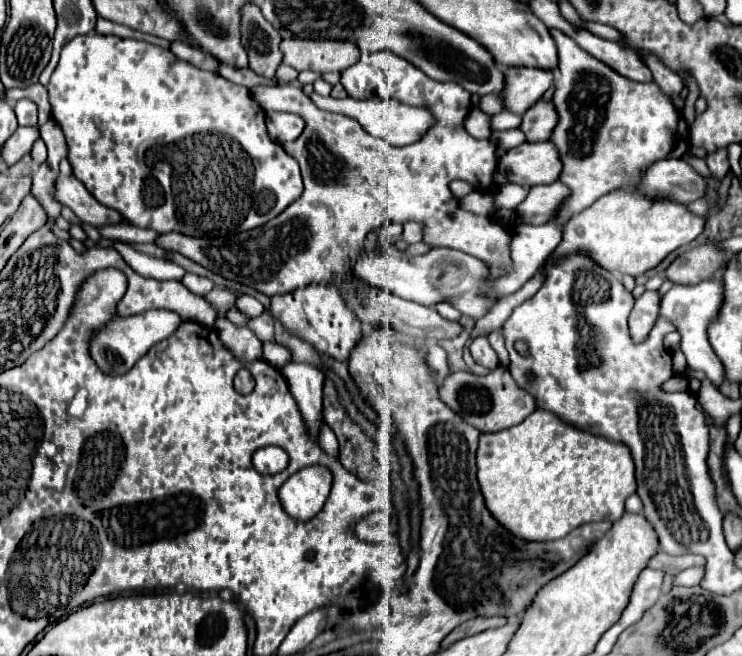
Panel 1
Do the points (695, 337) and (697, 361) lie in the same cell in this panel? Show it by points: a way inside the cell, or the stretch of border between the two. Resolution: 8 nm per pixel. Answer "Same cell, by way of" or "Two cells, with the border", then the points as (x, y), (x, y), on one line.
Same cell, by way of (693, 349)

